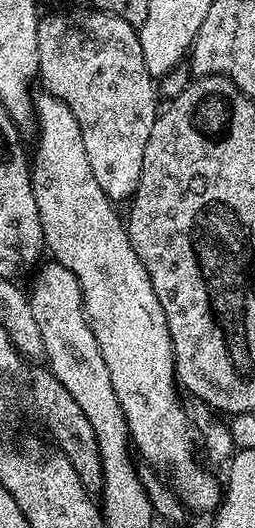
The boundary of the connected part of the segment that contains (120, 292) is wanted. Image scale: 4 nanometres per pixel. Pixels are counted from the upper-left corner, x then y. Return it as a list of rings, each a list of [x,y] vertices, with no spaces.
[[[42,92],[37,95],[34,113],[38,126],[38,147],[32,150],[30,183],[36,196],[36,208],[40,212],[40,228],[46,237],[45,249],[49,257],[64,264],[64,268],[68,268],[80,284],[86,319],[90,322],[92,336],[96,336],[96,344],[100,344],[100,356],[104,356],[104,364],[108,364],[108,376],[112,376],[112,388],[116,392],[116,400],[120,400],[133,449],[137,453],[139,450],[151,462],[151,467],[170,466],[170,474],[174,477],[172,489],[187,511],[217,511],[220,482],[208,471],[202,470],[201,464],[194,459],[196,438],[190,435],[190,422],[178,399],[180,390],[174,373],[174,349],[164,308],[160,308],[152,280],[144,264],[140,264],[140,256],[136,256],[132,248],[125,221],[121,217],[118,219],[114,211],[115,203],[103,192],[100,184],[96,184],[96,176],[92,176],[92,164],[88,164],[88,156],[84,152],[84,136],[68,104],[53,98],[50,93]]]

